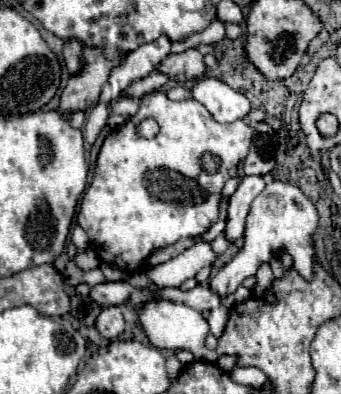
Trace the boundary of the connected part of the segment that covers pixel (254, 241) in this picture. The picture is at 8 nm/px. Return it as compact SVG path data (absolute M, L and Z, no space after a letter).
M274 180L270 182L262 194L252 202L250 214L246 218L246 232L244 232L244 246L240 248L240 252L214 276L214 280L210 280L210 288L214 292L218 292L220 296L224 294L232 294L246 278L254 276L258 272L258 268L262 264L272 264L274 260L282 260L284 254L292 256L292 270L296 270L304 280L312 280L314 278L314 256L316 256L316 228L318 228L318 210L314 206L314 202L294 184L288 182L280 182Z

